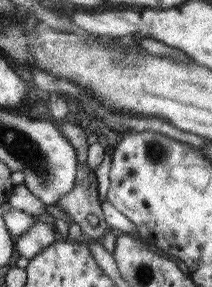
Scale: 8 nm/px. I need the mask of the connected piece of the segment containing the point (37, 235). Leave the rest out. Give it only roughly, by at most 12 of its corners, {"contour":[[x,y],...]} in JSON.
{"contour":[[38,218],[18,237],[20,256],[32,260],[56,242],[54,225]]}

